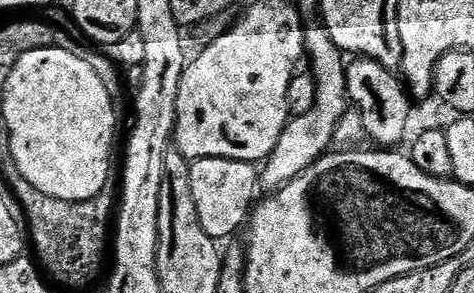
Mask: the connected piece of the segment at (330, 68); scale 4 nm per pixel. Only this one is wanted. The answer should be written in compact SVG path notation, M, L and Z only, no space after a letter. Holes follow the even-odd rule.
M325 29L306 30L305 57L310 58L309 73L314 82L314 103L304 116L291 118L286 123L276 148L260 170L260 186L263 191L273 192L287 186L300 172L304 172L317 158L322 157L335 145L334 133L348 109L346 96L346 66L338 45L327 36ZM343 61L343 62L342 62Z

